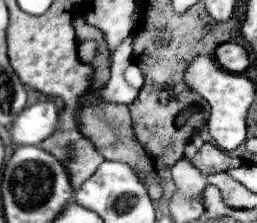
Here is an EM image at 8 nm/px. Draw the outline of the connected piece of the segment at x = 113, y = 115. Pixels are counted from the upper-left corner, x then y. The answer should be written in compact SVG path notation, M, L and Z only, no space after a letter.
M77 16L73 20L73 26L75 26L75 32L77 32L77 40L83 42L83 40L97 40L99 44L99 54L97 58L91 62L91 66L95 68L95 80L93 80L93 90L91 90L91 96L85 96L81 102L83 102L83 112L79 114L79 128L81 132L97 146L99 152L103 152L105 160L115 160L115 162L125 162L129 164L131 168L139 170L147 184L149 184L149 196L151 200L159 200L163 196L163 184L161 184L161 176L157 172L157 166L155 162L145 154L145 150L141 148L141 144L135 140L133 132L131 132L131 116L129 116L129 108L125 104L111 104L111 102L103 102L99 98L99 88L103 88L107 82L109 82L109 52L107 52L107 42L103 40L103 32L99 32L99 28L95 26L89 26L81 16Z

